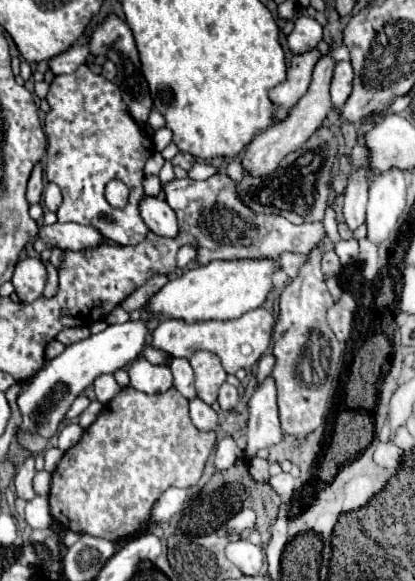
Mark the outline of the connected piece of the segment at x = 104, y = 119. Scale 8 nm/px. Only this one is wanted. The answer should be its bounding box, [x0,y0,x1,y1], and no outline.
[44,65,154,245]

